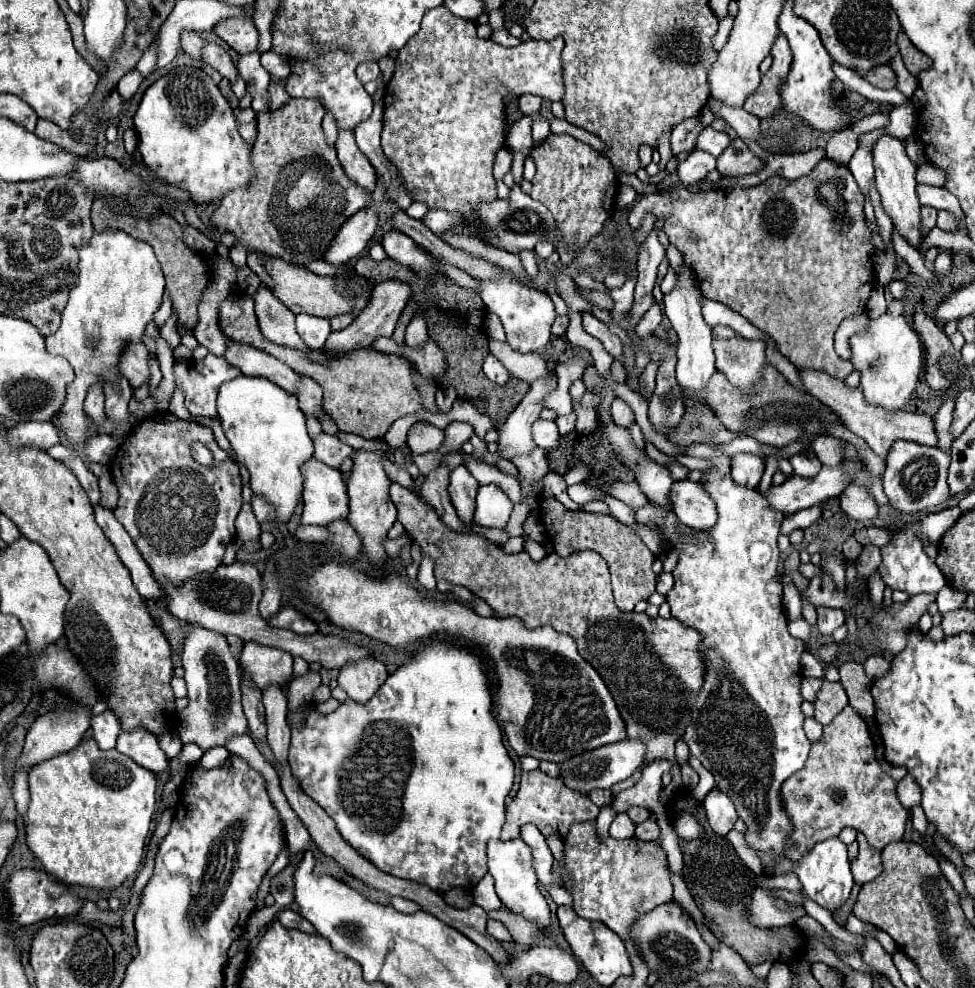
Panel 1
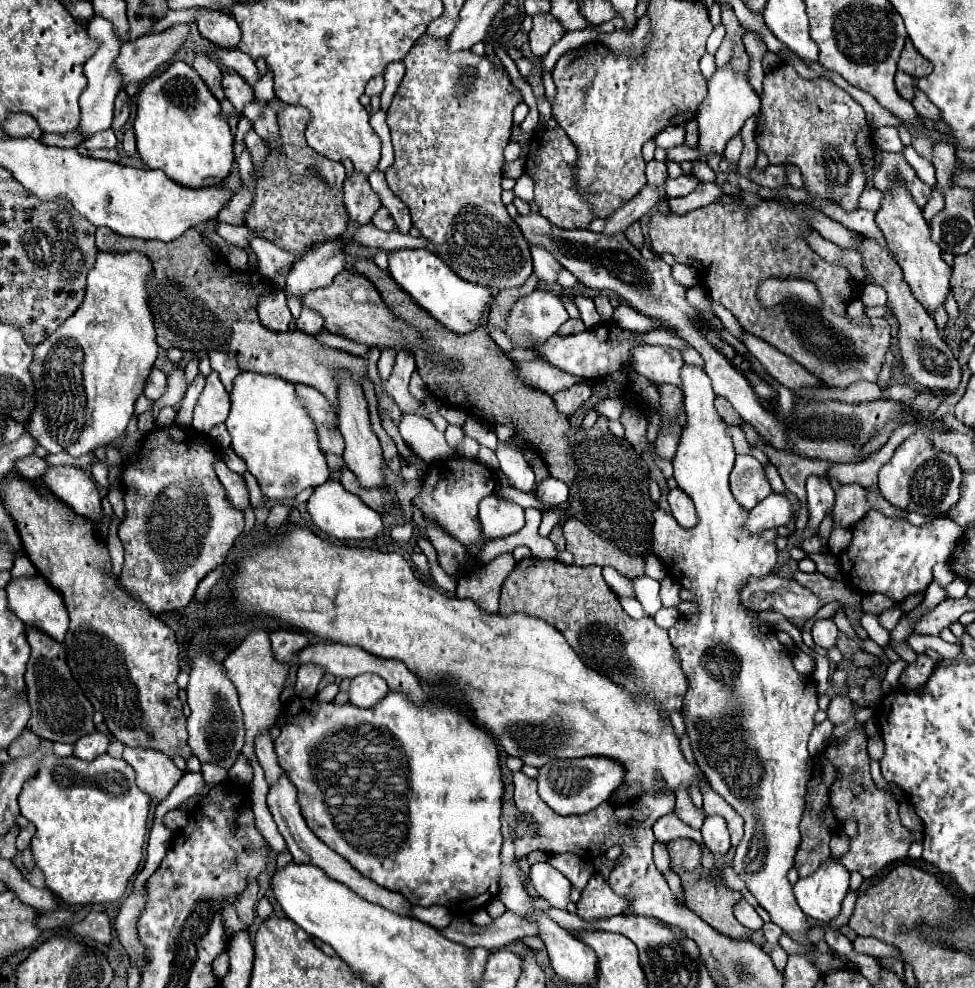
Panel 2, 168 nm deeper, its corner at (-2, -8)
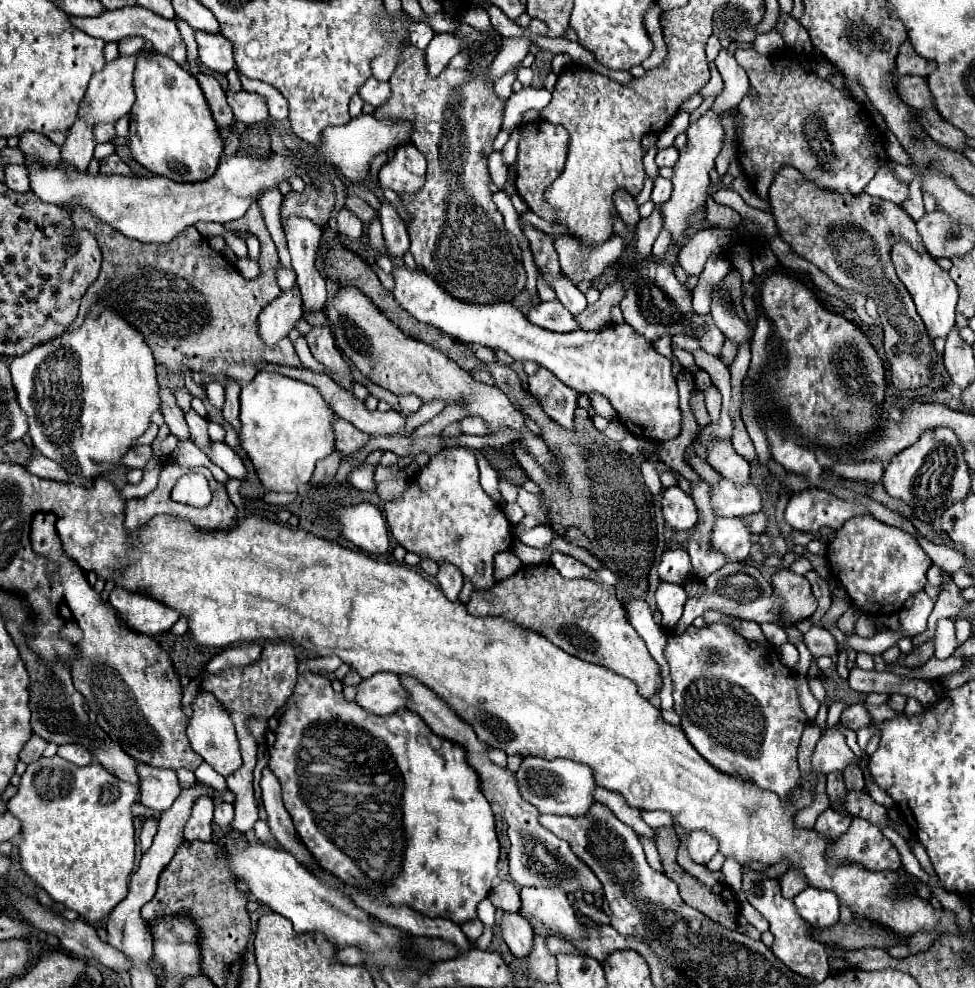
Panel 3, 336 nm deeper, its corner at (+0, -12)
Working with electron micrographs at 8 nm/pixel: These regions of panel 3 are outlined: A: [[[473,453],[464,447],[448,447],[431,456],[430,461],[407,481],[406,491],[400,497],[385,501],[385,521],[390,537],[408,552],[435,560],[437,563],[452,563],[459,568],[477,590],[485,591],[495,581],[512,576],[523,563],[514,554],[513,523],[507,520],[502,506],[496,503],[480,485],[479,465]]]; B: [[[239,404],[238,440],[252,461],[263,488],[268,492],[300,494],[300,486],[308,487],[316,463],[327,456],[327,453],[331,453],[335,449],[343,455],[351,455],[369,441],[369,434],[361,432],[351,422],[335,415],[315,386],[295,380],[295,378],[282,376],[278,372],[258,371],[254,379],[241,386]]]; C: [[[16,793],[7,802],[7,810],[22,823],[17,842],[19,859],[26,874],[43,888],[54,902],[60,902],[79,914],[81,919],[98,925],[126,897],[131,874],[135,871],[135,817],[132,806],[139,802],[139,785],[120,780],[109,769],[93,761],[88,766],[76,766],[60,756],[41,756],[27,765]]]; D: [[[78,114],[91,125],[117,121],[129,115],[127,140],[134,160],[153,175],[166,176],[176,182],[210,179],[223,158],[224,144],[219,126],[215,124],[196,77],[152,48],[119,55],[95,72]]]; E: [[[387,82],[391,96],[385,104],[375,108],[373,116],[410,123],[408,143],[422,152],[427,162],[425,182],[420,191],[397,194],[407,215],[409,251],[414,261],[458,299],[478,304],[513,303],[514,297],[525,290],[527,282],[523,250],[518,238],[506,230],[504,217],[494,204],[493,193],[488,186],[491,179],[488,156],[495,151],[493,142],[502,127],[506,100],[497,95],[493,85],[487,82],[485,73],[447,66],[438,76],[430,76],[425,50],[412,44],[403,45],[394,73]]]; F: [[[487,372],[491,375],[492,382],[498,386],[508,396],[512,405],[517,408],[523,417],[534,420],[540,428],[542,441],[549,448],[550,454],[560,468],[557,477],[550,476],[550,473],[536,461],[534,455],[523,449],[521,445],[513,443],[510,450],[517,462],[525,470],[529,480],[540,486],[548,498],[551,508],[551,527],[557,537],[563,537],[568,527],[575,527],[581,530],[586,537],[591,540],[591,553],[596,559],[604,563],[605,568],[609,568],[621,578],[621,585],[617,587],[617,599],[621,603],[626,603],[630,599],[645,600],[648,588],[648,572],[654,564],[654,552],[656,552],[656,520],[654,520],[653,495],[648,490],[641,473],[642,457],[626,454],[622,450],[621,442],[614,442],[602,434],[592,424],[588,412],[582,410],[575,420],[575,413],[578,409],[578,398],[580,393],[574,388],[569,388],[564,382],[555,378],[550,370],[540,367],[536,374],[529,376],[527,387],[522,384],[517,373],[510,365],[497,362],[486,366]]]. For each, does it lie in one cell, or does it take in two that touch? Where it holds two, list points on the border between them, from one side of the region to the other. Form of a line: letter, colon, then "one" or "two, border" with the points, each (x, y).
A: two, border (512, 549), (500, 551), (493, 557), (492, 577), (495, 580)
B: two, border (334, 414), (331, 426), (335, 448)
C: one
D: two, border (152, 53), (146, 57), (141, 57), (136, 63), (132, 77), (134, 101), (129, 114)
E: one
F: two, border (527, 387), (538, 400), (541, 408), (563, 427), (573, 428), (574, 422)

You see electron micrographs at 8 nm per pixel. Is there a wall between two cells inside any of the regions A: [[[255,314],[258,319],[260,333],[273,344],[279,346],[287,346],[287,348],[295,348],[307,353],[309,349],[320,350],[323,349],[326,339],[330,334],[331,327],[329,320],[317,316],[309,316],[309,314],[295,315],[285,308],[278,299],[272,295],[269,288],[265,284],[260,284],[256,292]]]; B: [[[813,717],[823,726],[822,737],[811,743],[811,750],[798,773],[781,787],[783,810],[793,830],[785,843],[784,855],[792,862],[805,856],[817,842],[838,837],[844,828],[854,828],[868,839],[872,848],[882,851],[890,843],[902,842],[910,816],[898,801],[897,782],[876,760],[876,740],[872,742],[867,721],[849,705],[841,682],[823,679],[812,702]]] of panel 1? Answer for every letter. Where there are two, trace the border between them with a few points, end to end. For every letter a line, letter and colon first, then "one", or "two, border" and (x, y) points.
A: two, border (296, 315), (294, 322), (295, 330), (308, 349)
B: two, border (848, 705), (835, 716), (823, 727)

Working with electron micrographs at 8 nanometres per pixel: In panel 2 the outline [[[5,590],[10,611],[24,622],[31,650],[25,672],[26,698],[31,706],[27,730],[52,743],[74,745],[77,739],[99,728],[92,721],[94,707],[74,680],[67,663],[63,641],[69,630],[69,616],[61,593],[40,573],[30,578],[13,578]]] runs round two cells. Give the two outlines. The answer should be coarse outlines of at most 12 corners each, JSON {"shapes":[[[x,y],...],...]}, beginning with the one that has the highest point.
{"shapes":[[[38,575],[5,589],[13,615],[63,643],[69,616]],[[30,625],[27,730],[74,745],[99,730],[63,643]]]}

